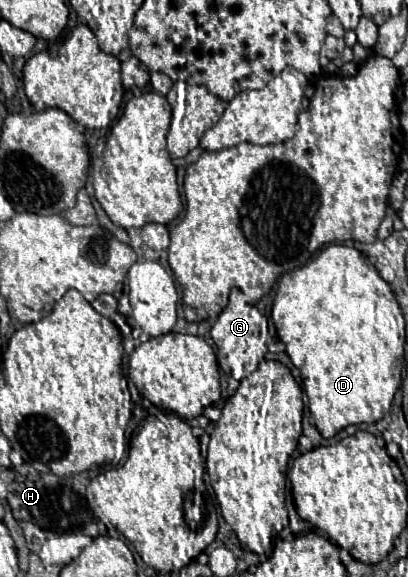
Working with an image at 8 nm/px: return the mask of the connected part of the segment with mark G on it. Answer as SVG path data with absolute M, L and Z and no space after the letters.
M234 288L230 292L230 304L220 312L216 324L210 328L210 336L214 340L217 360L220 369L227 374L242 380L246 376L250 376L252 372L256 372L258 364L266 358L268 348L266 348L266 340L268 340L268 320L258 310L256 306L248 304L244 300L244 294Z

